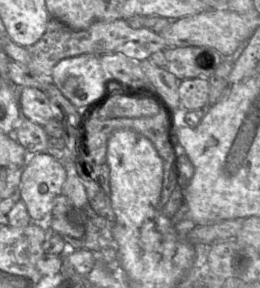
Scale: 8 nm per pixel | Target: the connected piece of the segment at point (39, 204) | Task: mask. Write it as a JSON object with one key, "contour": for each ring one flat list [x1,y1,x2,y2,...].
{"contour":[[31,153,21,176,21,200,35,223,44,223,66,180,63,164,48,153]]}

